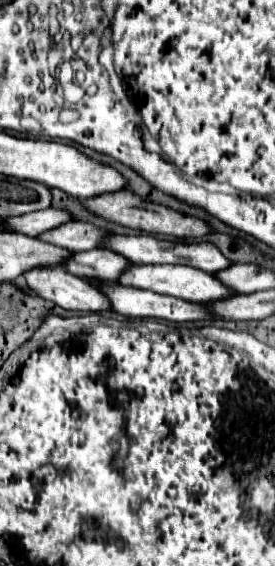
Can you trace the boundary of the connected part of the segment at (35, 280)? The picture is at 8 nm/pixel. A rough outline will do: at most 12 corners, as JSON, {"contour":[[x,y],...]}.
{"contour":[[63,268],[29,270],[37,296],[73,312],[113,310]]}

